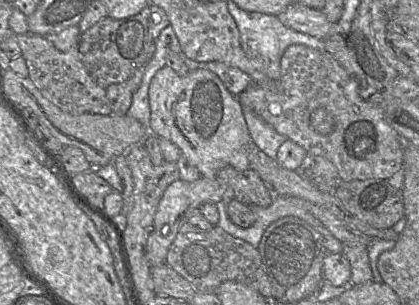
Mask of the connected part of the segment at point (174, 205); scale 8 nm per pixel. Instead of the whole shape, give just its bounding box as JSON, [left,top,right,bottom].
[147,177,229,274]

